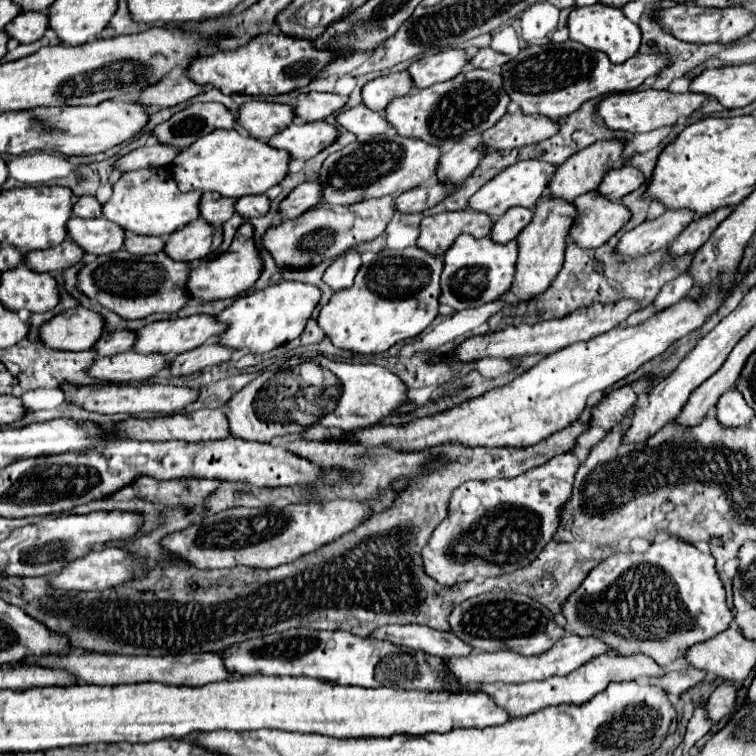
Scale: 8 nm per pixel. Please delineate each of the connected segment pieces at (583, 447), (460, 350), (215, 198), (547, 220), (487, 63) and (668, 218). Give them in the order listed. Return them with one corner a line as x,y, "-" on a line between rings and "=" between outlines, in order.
638,380
604,396
592,410
592,428
578,438
570,454
560,454
512,480
496,478
460,484
460,488
452,492
448,518
434,530
428,546
422,550
426,572
436,582
452,586
474,578
502,576
528,566
552,540
558,528
560,508
570,498
578,464
612,426
624,420
638,394
646,392
648,386
650,380
=
620,300
612,306
602,306
602,304
594,304
586,310
578,310
566,318
558,318
558,320
546,320
546,322
538,322
534,326
530,324
518,324
518,326
508,326
504,330
496,330
494,334
486,334
486,336
472,336
468,340
464,340
456,350
456,358
460,360
480,360
486,356
500,356
500,358
508,358
512,354
516,356
524,356
524,354
552,354
558,352
570,344
576,342
584,342
584,340
592,340
612,328
616,328
618,324
624,324
626,318
638,310
638,304
634,300
=
204,192
200,198
200,216
208,224
222,224
234,214
234,200
218,196
216,192
=
544,198
536,206
532,222
522,230
520,236
516,236
518,244
518,260
516,260
516,276
512,282
512,288
500,296
500,302
504,304
502,308
516,306
520,302
528,302
536,296
540,296
544,290
550,288
552,280
562,268
564,262
564,248
566,248
566,236
570,230
570,224
574,222
576,208
574,204
556,200
556,198
=
480,48
468,62
470,68
500,68
504,62
508,62
508,56
494,52
492,48
=
672,210
664,212
652,222
642,222
640,226
632,228
630,232
624,232
618,246
614,248
616,254
638,258
648,252
656,252
666,248
690,222
694,220
694,214
688,210

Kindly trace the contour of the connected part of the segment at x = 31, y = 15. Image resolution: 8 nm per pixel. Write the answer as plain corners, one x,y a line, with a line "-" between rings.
20,12
4,30
8,38
20,44
32,44
44,36
48,28
48,16
42,12

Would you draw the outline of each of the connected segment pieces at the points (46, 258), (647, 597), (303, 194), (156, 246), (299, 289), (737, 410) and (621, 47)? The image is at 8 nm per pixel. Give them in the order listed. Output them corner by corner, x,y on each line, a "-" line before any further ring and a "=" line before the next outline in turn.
66,238
64,244
58,244
56,248
24,254
24,264
34,272
62,272
68,266
80,262
82,256
84,252
76,244
72,244
72,240
=
668,536
664,542
652,544
644,554
614,554
598,564
582,586
568,598
562,614
572,634
598,636
618,654
646,654
664,668
672,660
682,658
686,648
696,642
710,640
718,632
726,630
734,620
726,606
726,594
714,568
714,558
702,554
696,546
676,536
=
302,182
280,202
278,212
282,214
282,218
296,218
312,208
316,202
320,202
318,182
=
126,234
124,250
128,250
130,254
136,254
136,256
156,254
156,252
164,250
164,240
162,240
162,238
158,238
158,236
138,236
138,234
=
280,282
272,284
254,294
246,294
234,300
232,306
224,308
216,320
224,322
226,330
220,332
218,344
234,350
248,350
250,354
264,354
278,348
284,342
298,338
310,318
312,310
320,300
320,290
302,282
=
730,388
724,392
716,404
718,422
724,426
744,426
754,418
752,408
748,408
744,396
740,396
738,388
=
592,4
584,8
574,8
568,16
568,30
570,30
570,40
584,44
590,50
604,52
612,62
620,64
634,56
640,48
640,28
630,22
622,10
606,4

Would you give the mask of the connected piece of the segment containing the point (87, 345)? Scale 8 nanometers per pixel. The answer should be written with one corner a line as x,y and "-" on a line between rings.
76,308
52,316
42,322
38,338
56,350
90,350
104,330
104,320
100,314

